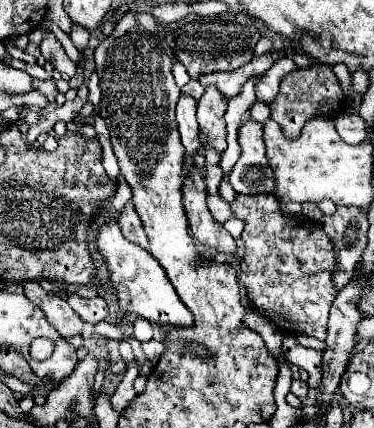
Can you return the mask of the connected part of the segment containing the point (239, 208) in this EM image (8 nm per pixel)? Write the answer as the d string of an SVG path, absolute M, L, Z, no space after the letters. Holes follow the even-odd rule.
M236 194L230 208L234 218L242 218L246 224L242 232L246 254L240 262L240 282L248 290L252 308L282 332L326 340L328 312L338 290L332 280L336 266L334 246L322 224L284 214L278 198L272 194ZM294 322L306 324L306 330L288 330L286 326Z

